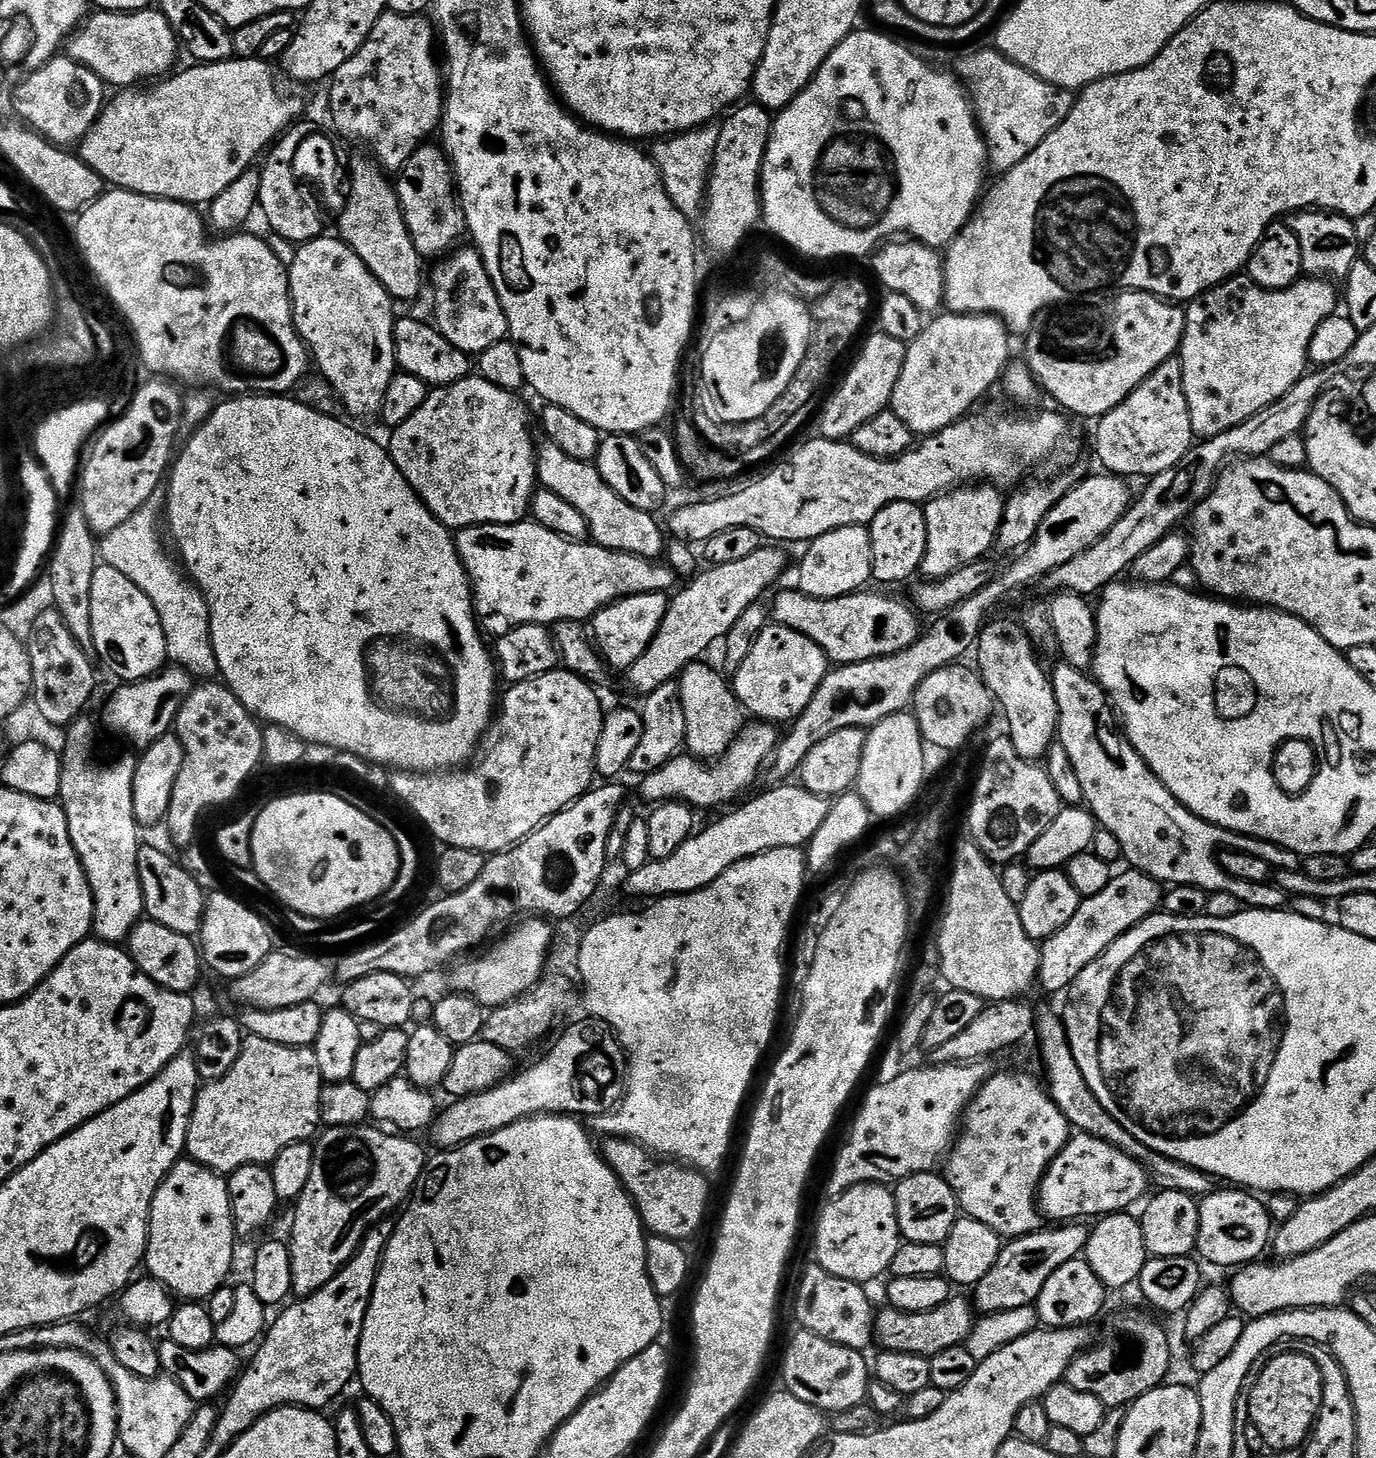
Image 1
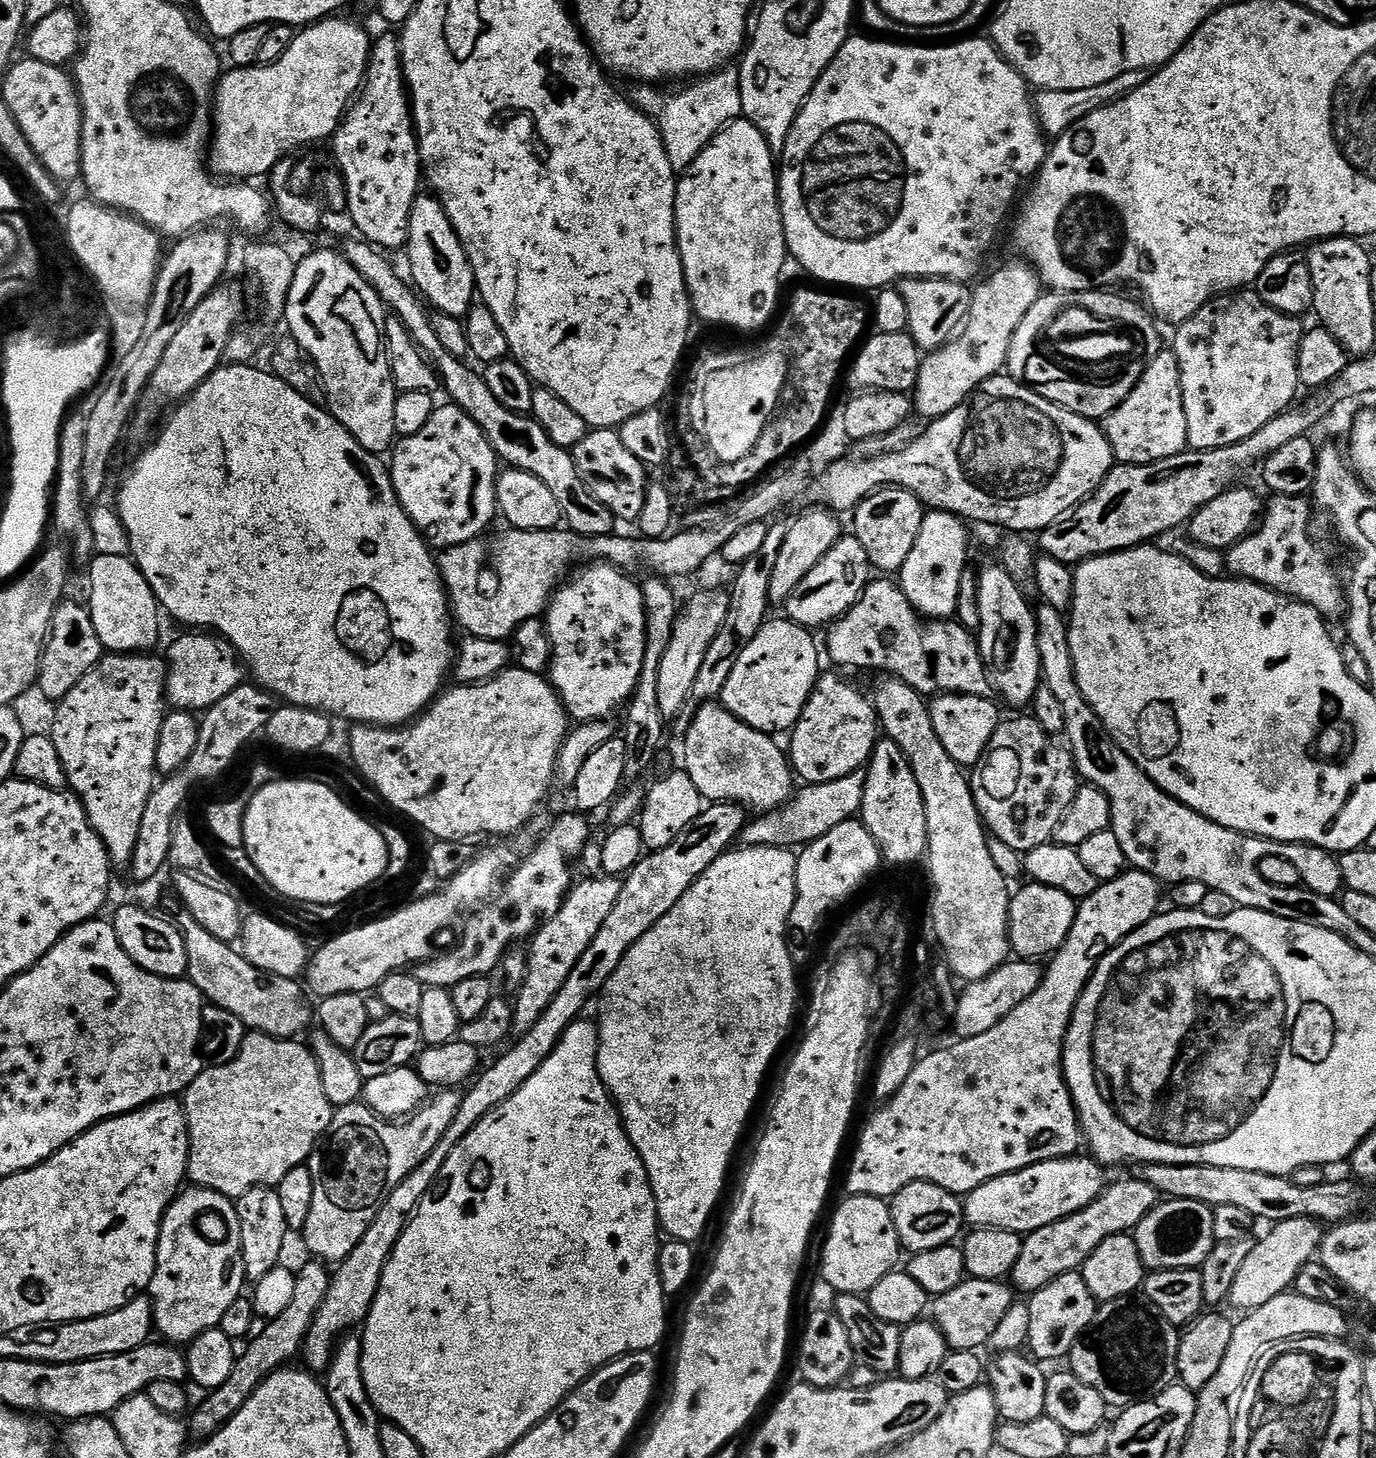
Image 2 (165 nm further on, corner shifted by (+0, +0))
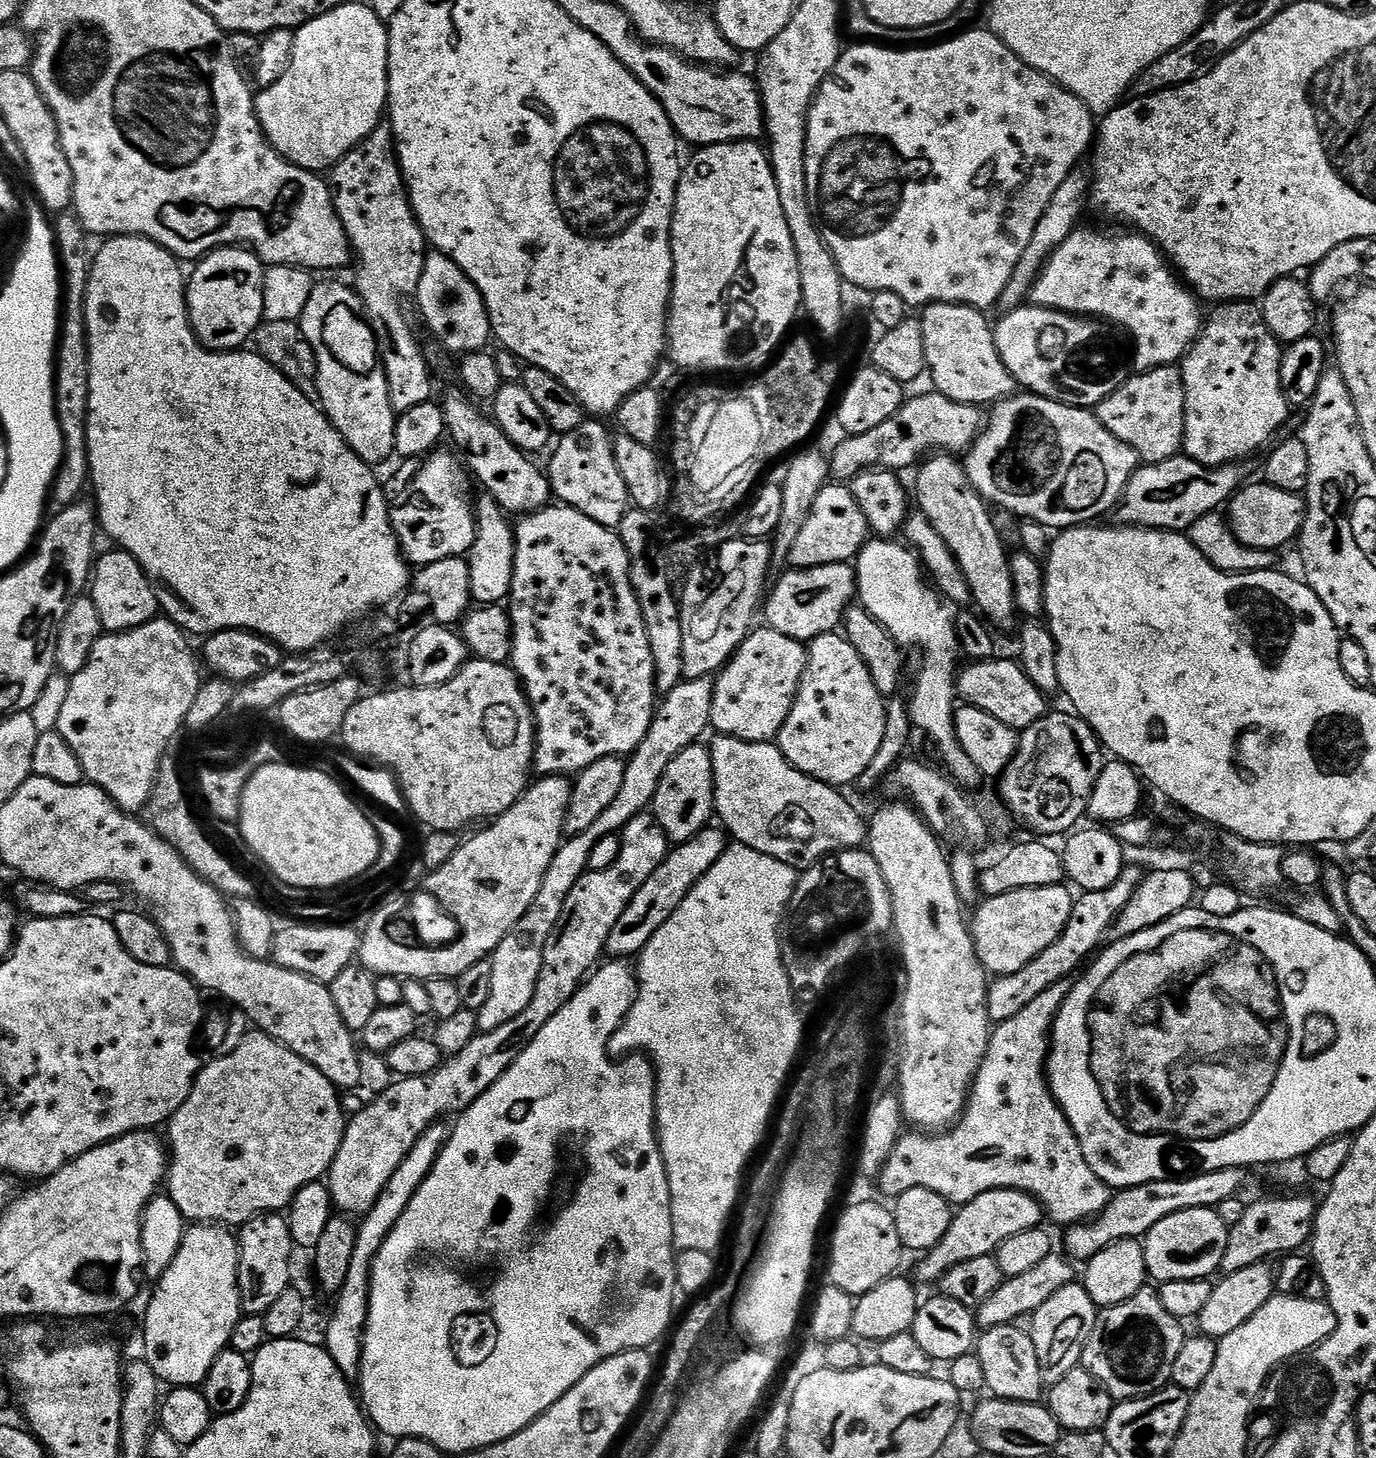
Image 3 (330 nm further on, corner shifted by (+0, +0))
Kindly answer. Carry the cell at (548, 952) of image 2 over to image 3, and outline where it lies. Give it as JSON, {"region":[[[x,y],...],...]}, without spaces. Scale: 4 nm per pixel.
{"region":[[[645,814],[634,817],[624,827],[618,862],[614,862],[614,866],[606,870],[585,872],[578,886],[570,890],[570,898],[566,898],[566,906],[562,906],[562,918],[558,918],[558,926],[546,946],[546,954],[542,958],[542,974],[538,978],[534,998],[530,998],[530,1006],[526,1006],[526,1010],[522,1010],[518,1018],[510,1018],[506,1026],[498,1026],[498,1030],[480,1032],[470,1042],[470,1046],[462,1050],[462,1054],[447,1057],[429,1076],[405,1076],[392,1082],[380,1096],[376,1099],[369,1099],[364,1107],[345,1123],[342,1146],[338,1146],[338,1154],[334,1154],[334,1162],[328,1167],[326,1177],[332,1203],[337,1213],[349,1218],[364,1217],[374,1206],[374,1202],[378,1202],[378,1194],[382,1194],[386,1182],[390,1182],[390,1174],[394,1174],[394,1170],[402,1166],[406,1154],[414,1150],[414,1142],[422,1138],[424,1131],[436,1121],[447,1117],[447,1112],[452,1112],[451,1114],[463,1112],[487,1088],[494,1086],[494,1082],[498,1082],[498,1078],[502,1078],[506,1070],[510,1070],[510,1066],[524,1053],[526,1046],[530,1046],[538,1030],[542,1030],[542,1026],[546,1026],[546,1022],[550,1022],[550,1018],[554,1018],[554,1014],[558,1014],[558,1010],[562,1010],[562,1006],[570,1002],[570,998],[584,983],[589,973],[597,967],[601,959],[599,956],[605,955],[608,939],[618,923],[618,918],[622,918],[622,910],[626,910],[634,894],[642,890],[642,882],[646,882],[646,878],[650,878],[650,874],[654,874],[654,870],[662,866],[669,851],[670,841],[664,835],[662,826],[658,826],[655,816]]]}

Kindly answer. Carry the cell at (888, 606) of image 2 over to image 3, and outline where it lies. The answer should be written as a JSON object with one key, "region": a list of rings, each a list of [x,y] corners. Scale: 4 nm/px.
{"region":[[[993,658],[990,660],[978,660],[969,663],[959,669],[956,677],[956,690],[959,699],[965,705],[986,710],[998,722],[1002,722],[1007,728],[1012,728],[1017,734],[1025,732],[1034,722],[1038,722],[1043,716],[1048,715],[1050,705],[1049,697],[1022,670],[1022,666],[1015,659],[1000,660]]]}

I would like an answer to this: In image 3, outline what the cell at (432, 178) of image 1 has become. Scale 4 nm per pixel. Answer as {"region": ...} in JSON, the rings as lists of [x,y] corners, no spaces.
{"region":[[[432,250],[424,257],[424,263],[419,265],[418,275],[414,280],[416,288],[416,304],[420,307],[420,312],[424,315],[424,320],[428,323],[428,328],[455,354],[467,354],[478,352],[489,347],[488,340],[493,339],[492,323],[488,317],[488,311],[484,305],[482,294],[474,282],[456,265],[446,254]]]}

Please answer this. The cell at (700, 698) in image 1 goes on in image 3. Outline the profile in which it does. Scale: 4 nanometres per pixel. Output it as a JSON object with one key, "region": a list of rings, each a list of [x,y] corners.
{"region":[[[719,734],[713,737],[715,815],[735,843],[770,854],[797,870],[807,870],[834,852],[865,847],[865,817],[860,817],[839,787],[799,772],[775,743],[751,744]]]}

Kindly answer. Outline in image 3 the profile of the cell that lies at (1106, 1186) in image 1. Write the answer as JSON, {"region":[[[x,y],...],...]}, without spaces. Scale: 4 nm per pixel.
{"region":[[[986,1190],[986,1194],[978,1194],[970,1202],[955,1209],[950,1230],[942,1234],[942,1242],[938,1242],[938,1246],[934,1246],[917,1259],[920,1261],[916,1264],[915,1279],[921,1285],[935,1285],[951,1268],[958,1266],[958,1262],[970,1262],[970,1258],[993,1255],[996,1249],[1002,1246],[1002,1242],[1006,1242],[1006,1238],[1014,1238],[1014,1234],[1041,1227],[1045,1216],[1040,1203],[1022,1190]]]}

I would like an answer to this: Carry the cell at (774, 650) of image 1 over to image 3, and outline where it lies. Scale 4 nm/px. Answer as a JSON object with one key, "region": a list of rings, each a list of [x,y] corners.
{"region":[[[767,626],[759,628],[748,633],[732,659],[720,669],[715,677],[716,689],[712,699],[711,727],[716,728],[715,731],[721,736],[733,736],[751,744],[772,742],[779,737],[792,704],[796,700],[796,691],[808,661],[808,649],[801,641],[790,638],[786,634],[778,634],[778,630]]]}

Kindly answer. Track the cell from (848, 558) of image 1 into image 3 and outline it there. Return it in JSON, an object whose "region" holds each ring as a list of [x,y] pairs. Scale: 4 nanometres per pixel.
{"region":[[[851,563],[788,570],[773,588],[771,585],[767,593],[767,627],[795,640],[811,642],[814,638],[835,632],[841,627],[844,613],[848,611],[856,595],[856,573]]]}

